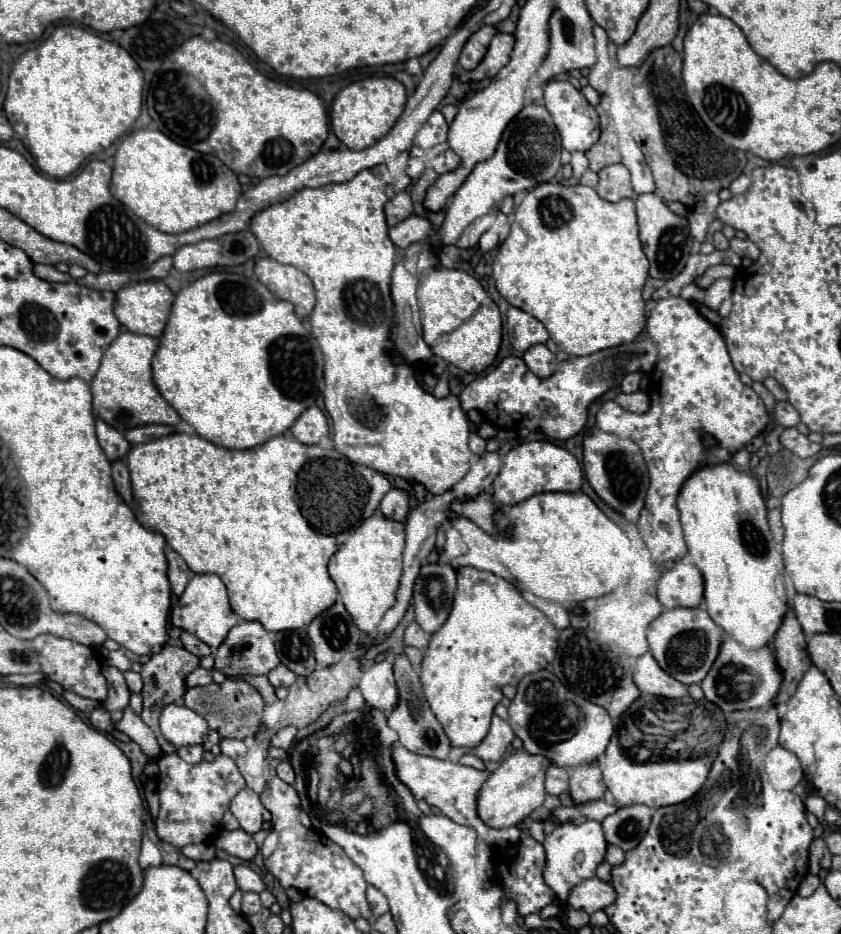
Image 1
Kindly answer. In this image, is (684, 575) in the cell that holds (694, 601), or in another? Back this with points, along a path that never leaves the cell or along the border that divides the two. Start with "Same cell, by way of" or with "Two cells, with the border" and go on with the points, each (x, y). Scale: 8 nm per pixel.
Same cell, by way of (691, 583)

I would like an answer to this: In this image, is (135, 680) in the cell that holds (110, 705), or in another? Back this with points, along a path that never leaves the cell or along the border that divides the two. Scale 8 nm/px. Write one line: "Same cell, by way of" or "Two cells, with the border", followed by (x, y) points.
Two cells, with the border (123, 673), (123, 675), (125, 676), (125, 681), (127, 682), (127, 687), (129, 688), (129, 691), (132, 694)

